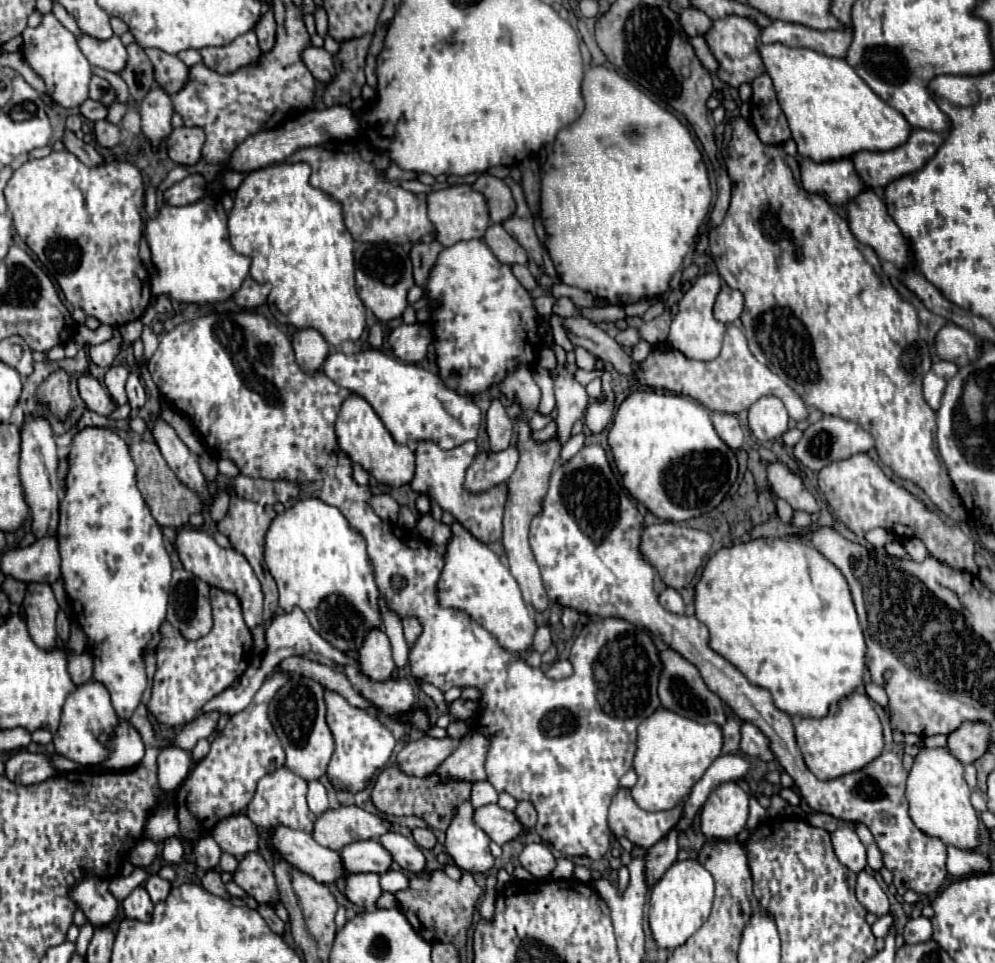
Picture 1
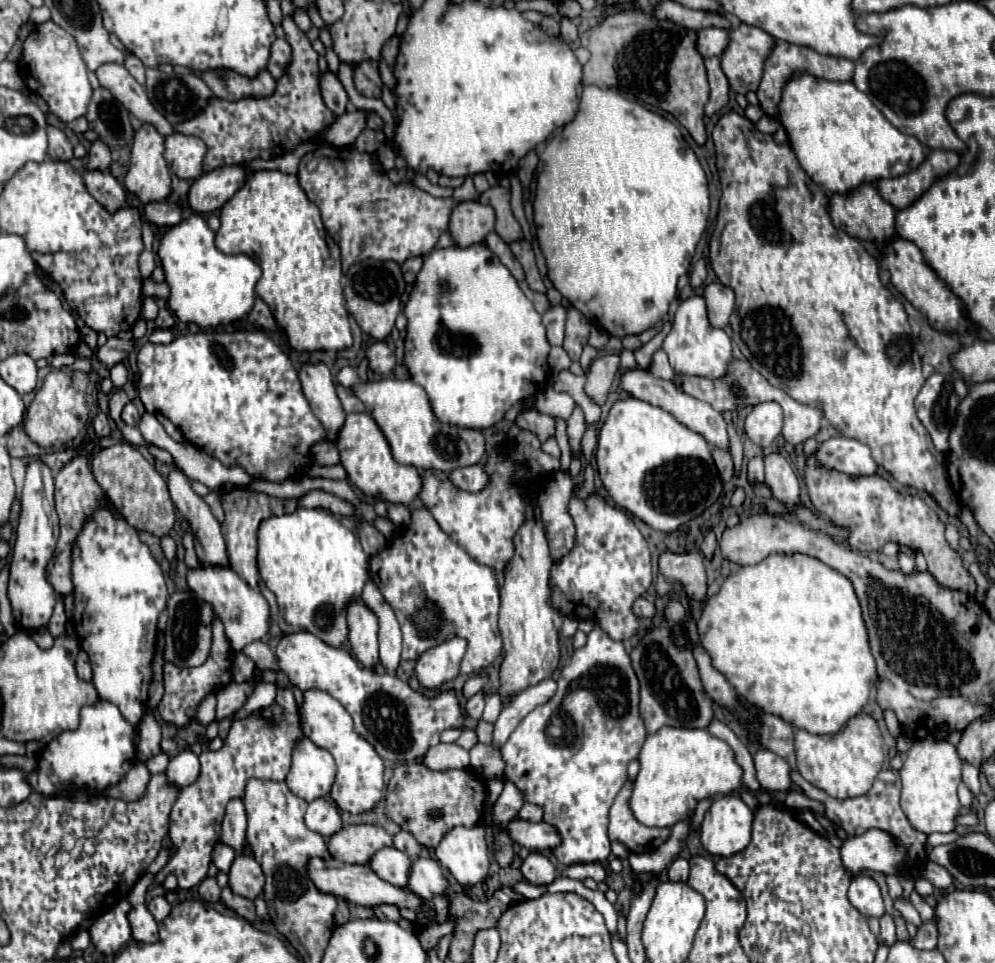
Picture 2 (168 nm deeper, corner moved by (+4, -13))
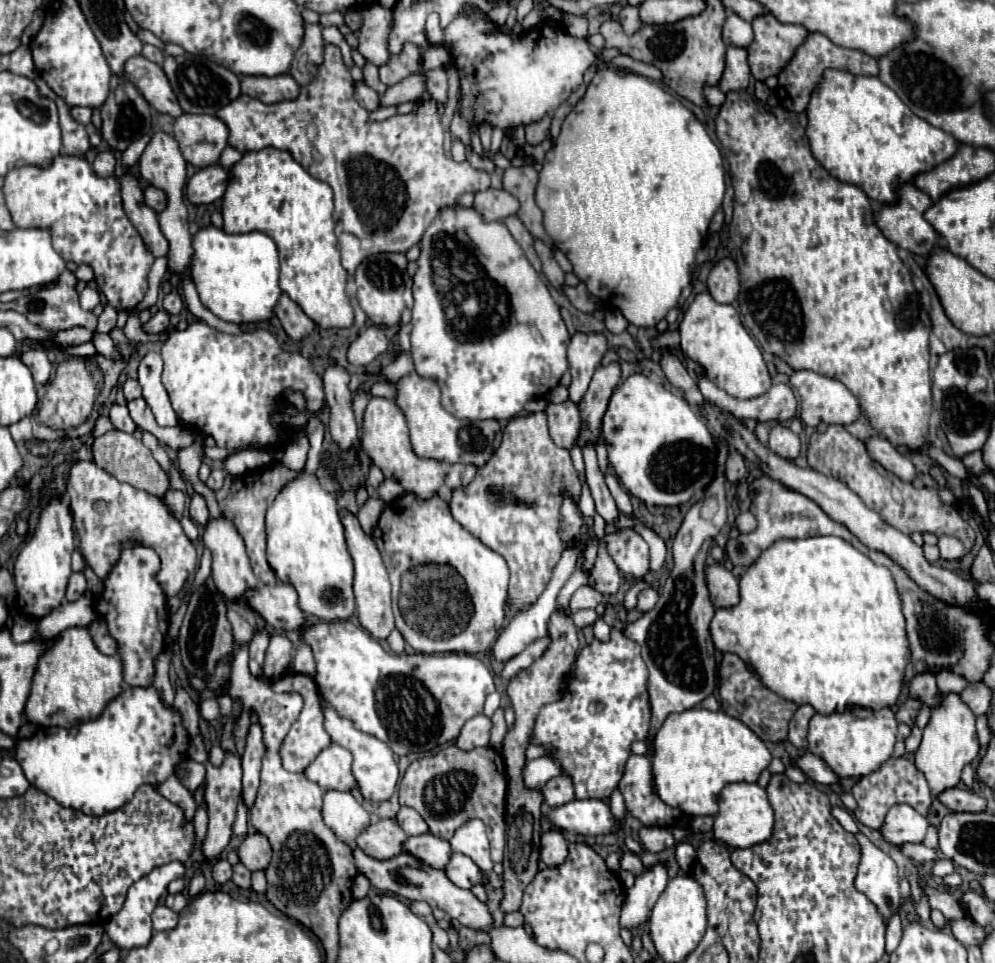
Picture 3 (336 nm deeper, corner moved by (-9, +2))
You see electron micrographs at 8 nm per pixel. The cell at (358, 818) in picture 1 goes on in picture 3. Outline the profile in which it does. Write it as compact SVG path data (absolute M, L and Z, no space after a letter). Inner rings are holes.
M381 819L377 823L371 823L361 835L359 835L359 849L367 853L369 857L377 861L387 861L397 857L403 851L403 845L407 841L405 831L399 827L393 819Z

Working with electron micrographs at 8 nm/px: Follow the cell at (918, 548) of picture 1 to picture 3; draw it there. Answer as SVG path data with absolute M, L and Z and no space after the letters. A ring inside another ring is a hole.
M949 535L939 537L939 551L943 559L961 559L967 555L963 543L957 537L949 537Z

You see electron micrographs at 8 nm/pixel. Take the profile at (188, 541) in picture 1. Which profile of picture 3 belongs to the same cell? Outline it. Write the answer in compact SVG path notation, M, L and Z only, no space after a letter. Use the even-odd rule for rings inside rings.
M263 585L261 589L247 593L245 599L249 607L275 629L297 631L307 621L305 613L297 605L299 597L293 585Z

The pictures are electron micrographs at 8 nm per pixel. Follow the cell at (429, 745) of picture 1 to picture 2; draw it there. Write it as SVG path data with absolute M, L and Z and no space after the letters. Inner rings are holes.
M438 744L424 754L422 764L430 770L452 770L452 768L468 768L470 758L468 750L456 744Z

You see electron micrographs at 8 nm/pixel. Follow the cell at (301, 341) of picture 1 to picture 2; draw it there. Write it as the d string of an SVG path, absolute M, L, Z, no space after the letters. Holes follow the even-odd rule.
M324 362L302 364L302 368L298 370L298 378L312 412L318 416L318 420L322 420L322 424L326 424L326 428L330 428L330 440L336 440L346 414L340 406L328 366Z

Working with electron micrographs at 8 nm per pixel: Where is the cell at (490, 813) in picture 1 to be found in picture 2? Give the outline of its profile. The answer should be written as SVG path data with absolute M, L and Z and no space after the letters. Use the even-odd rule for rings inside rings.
M514 818L508 824L504 824L502 830L510 836L512 844L524 846L524 848L534 850L534 852L548 850L548 848L556 848L560 844L560 838L554 832L554 828L550 828L544 822L530 824L530 822L524 822L524 820Z

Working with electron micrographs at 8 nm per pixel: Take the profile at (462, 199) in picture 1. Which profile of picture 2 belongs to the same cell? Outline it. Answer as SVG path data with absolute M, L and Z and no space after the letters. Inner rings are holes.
M476 200L460 202L452 214L448 232L456 246L468 248L474 244L482 244L484 238L494 230L494 208L484 206Z

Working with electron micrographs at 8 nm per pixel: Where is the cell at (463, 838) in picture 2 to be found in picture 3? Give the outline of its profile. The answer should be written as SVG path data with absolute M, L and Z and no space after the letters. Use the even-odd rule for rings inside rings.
M479 819L467 821L455 831L449 843L455 853L463 853L471 857L483 871L491 871L493 861L489 857L489 837L483 821Z

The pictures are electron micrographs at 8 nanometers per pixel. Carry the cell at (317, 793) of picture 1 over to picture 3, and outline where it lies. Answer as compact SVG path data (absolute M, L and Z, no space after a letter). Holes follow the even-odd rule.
M327 791L323 801L323 821L343 843L355 849L355 839L369 827L371 815L351 793Z

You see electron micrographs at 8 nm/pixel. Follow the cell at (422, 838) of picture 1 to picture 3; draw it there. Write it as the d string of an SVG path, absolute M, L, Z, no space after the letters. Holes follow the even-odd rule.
M401 807L401 809L397 811L397 823L401 825L401 829L403 829L409 837L427 833L427 823L425 823L423 817L419 817L419 813L415 813L415 809L411 809L411 807Z

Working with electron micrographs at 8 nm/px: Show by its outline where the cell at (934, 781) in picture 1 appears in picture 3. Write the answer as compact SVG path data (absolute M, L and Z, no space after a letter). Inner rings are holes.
M945 693L941 695L941 703L931 709L931 719L927 723L927 727L923 729L923 741L915 753L915 765L919 771L925 773L931 793L935 797L935 793L941 793L943 789L955 787L961 781L961 769L971 763L975 757L979 755L979 739L977 739L977 731L975 731L975 715L973 711L961 701L961 697L957 693Z

